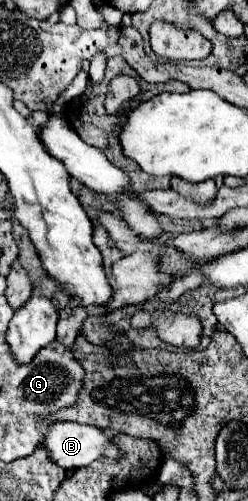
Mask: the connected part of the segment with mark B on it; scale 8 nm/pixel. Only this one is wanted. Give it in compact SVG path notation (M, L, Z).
M55 422L49 426L43 448L51 454L51 462L63 470L89 466L101 454L113 460L123 454L101 428L77 422Z

